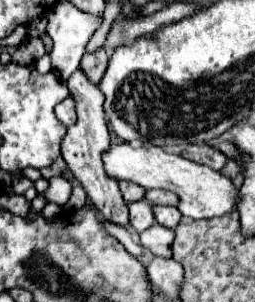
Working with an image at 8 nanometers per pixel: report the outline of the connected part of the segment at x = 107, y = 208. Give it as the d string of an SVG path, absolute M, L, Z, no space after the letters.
M76 70L70 80L66 82L74 102L76 102L76 112L78 112L78 122L74 126L68 128L66 138L62 138L62 158L68 164L68 170L72 172L72 176L82 182L82 188L86 190L90 202L98 208L98 212L116 224L128 226L128 206L120 194L118 188L118 180L110 178L110 174L106 174L104 166L102 166L102 154L110 148L110 132L104 120L104 94L98 90L98 86L94 86L92 82L88 82L88 78L82 74L82 70Z

